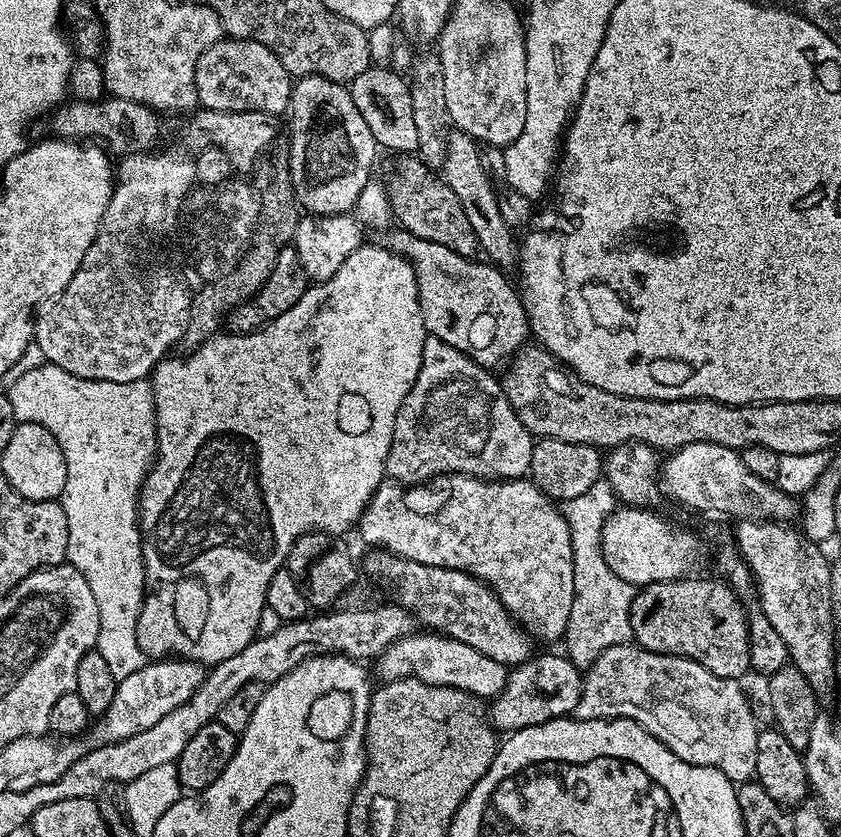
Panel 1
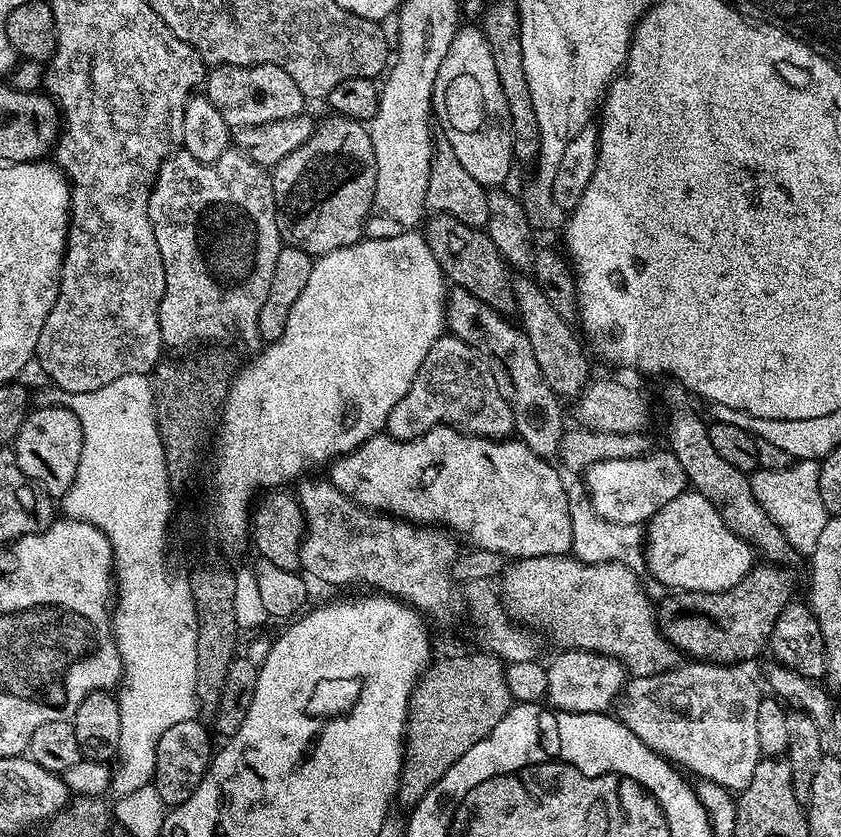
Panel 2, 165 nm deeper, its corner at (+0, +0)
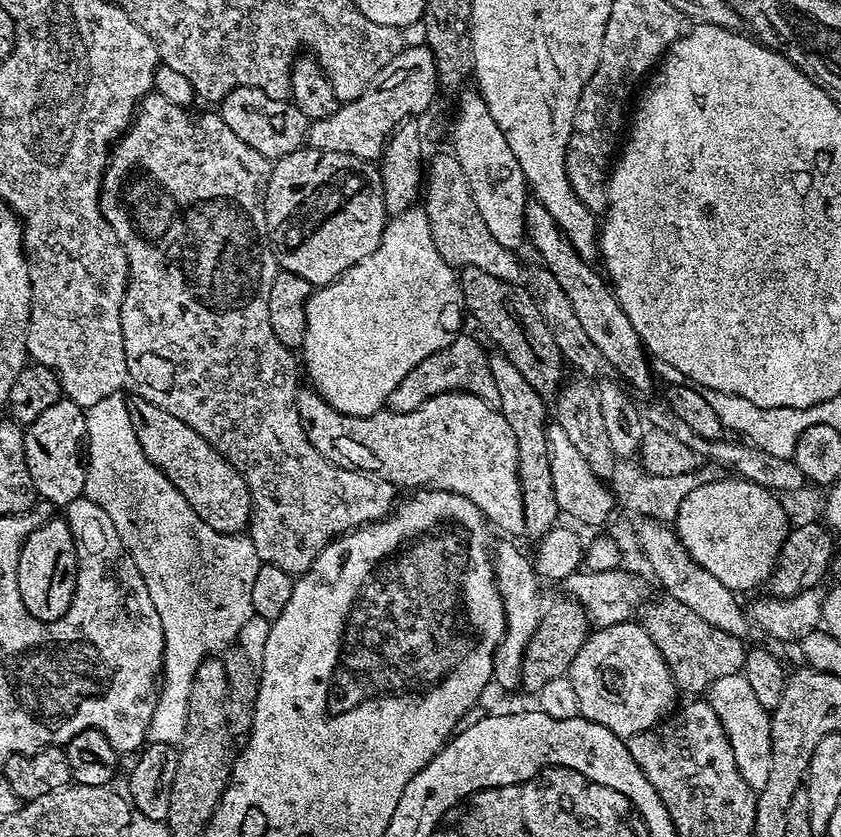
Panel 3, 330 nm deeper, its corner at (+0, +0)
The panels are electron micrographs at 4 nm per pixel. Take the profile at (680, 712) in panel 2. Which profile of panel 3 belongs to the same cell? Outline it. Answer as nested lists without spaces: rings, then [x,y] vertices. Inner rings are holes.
[[[743,674],[722,678],[708,689],[706,701],[724,723],[742,778],[746,778],[746,782],[754,790],[764,788],[770,779],[772,765],[772,718],[762,702],[758,702],[750,682],[746,682]]]

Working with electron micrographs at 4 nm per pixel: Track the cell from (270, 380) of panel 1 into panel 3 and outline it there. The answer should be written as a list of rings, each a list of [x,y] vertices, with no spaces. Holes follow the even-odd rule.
[[[413,206],[402,214],[389,219],[384,226],[382,242],[378,246],[378,250],[374,250],[374,254],[370,254],[370,258],[366,258],[361,264],[350,266],[350,270],[342,273],[337,280],[317,287],[313,291],[306,306],[306,338],[302,349],[302,355],[304,355],[304,360],[302,356],[302,368],[303,371],[304,368],[308,371],[308,380],[312,383],[309,385],[331,408],[347,416],[373,416],[375,412],[381,411],[387,405],[390,394],[394,394],[398,382],[402,382],[402,378],[406,378],[406,374],[410,374],[410,370],[414,370],[414,366],[418,366],[418,362],[430,358],[430,354],[450,346],[450,342],[454,342],[456,337],[461,335],[463,328],[460,327],[464,324],[464,316],[466,320],[464,295],[460,289],[457,269],[450,267],[442,258],[442,254],[438,254],[438,246],[434,246],[434,238],[430,234],[430,222],[424,208]]]

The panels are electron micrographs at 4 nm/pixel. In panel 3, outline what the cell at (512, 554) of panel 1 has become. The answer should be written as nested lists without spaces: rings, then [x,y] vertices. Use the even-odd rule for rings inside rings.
[[[314,390],[301,391],[299,402],[300,420],[304,423],[306,438],[310,438],[314,450],[318,450],[322,458],[334,462],[340,468],[378,473],[381,480],[388,480],[401,489],[453,492],[462,498],[470,498],[470,502],[482,510],[489,525],[496,527],[497,524],[502,531],[509,532],[507,535],[512,538],[525,531],[518,442],[499,407],[471,396],[469,392],[443,392],[413,412],[381,410],[373,416],[342,414],[331,408]]]

